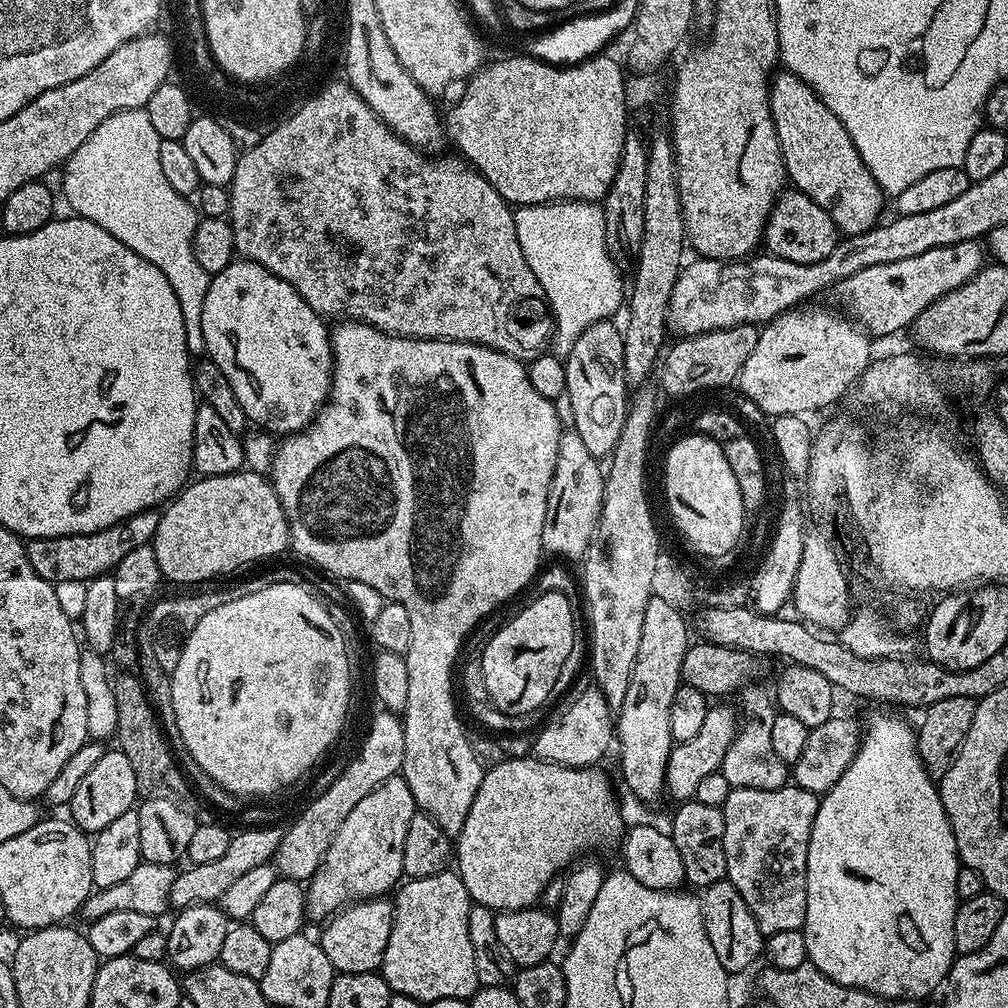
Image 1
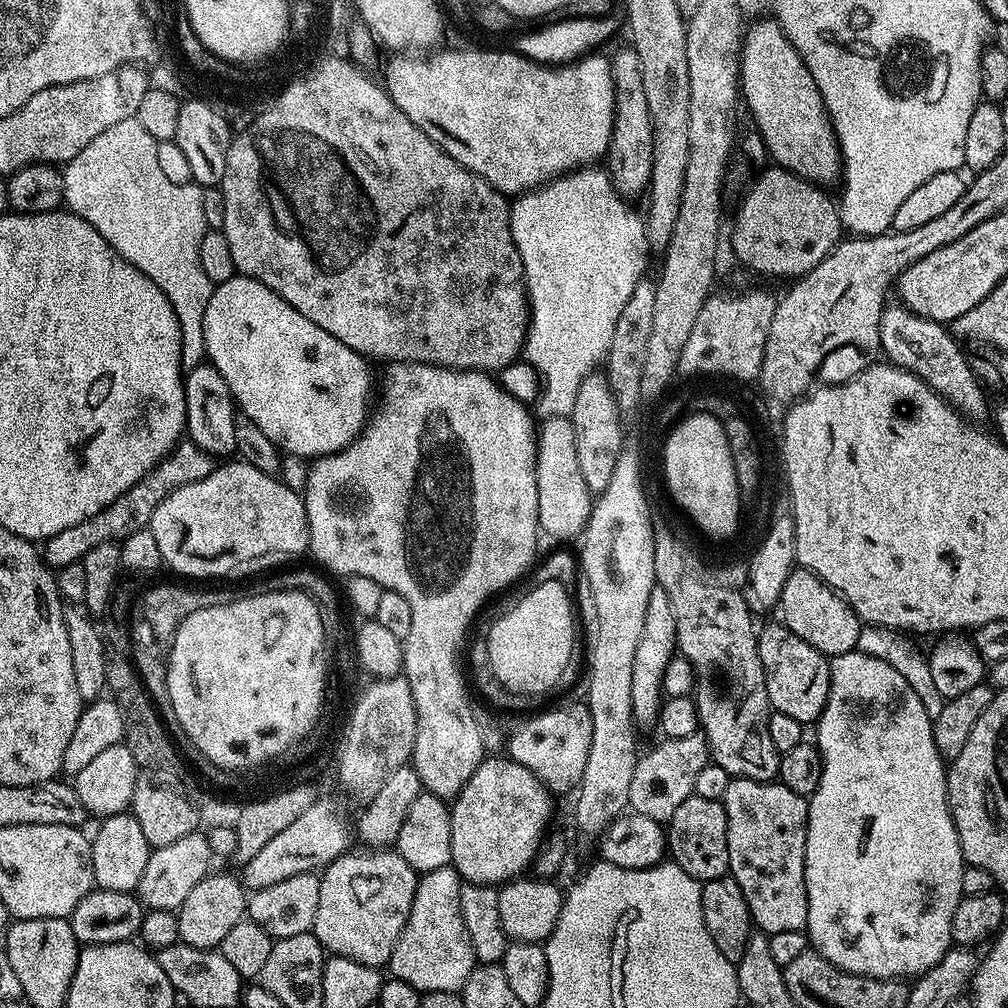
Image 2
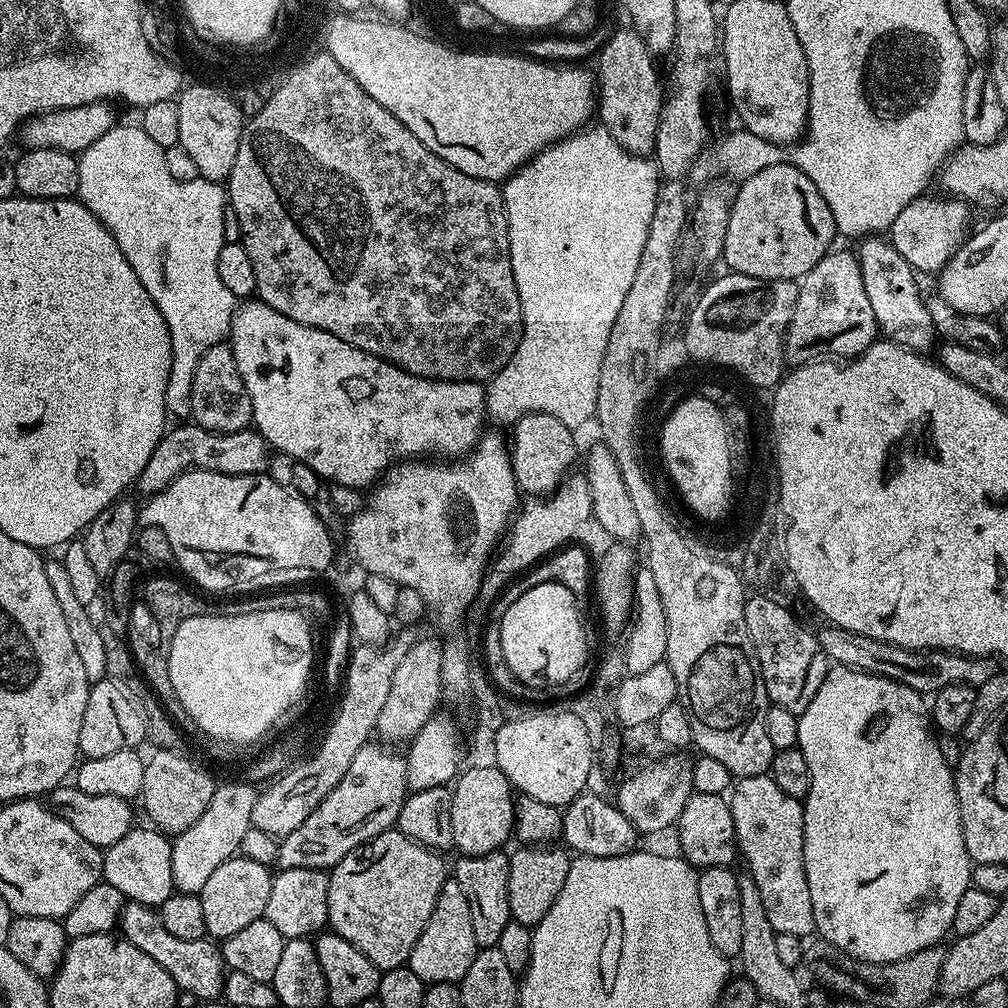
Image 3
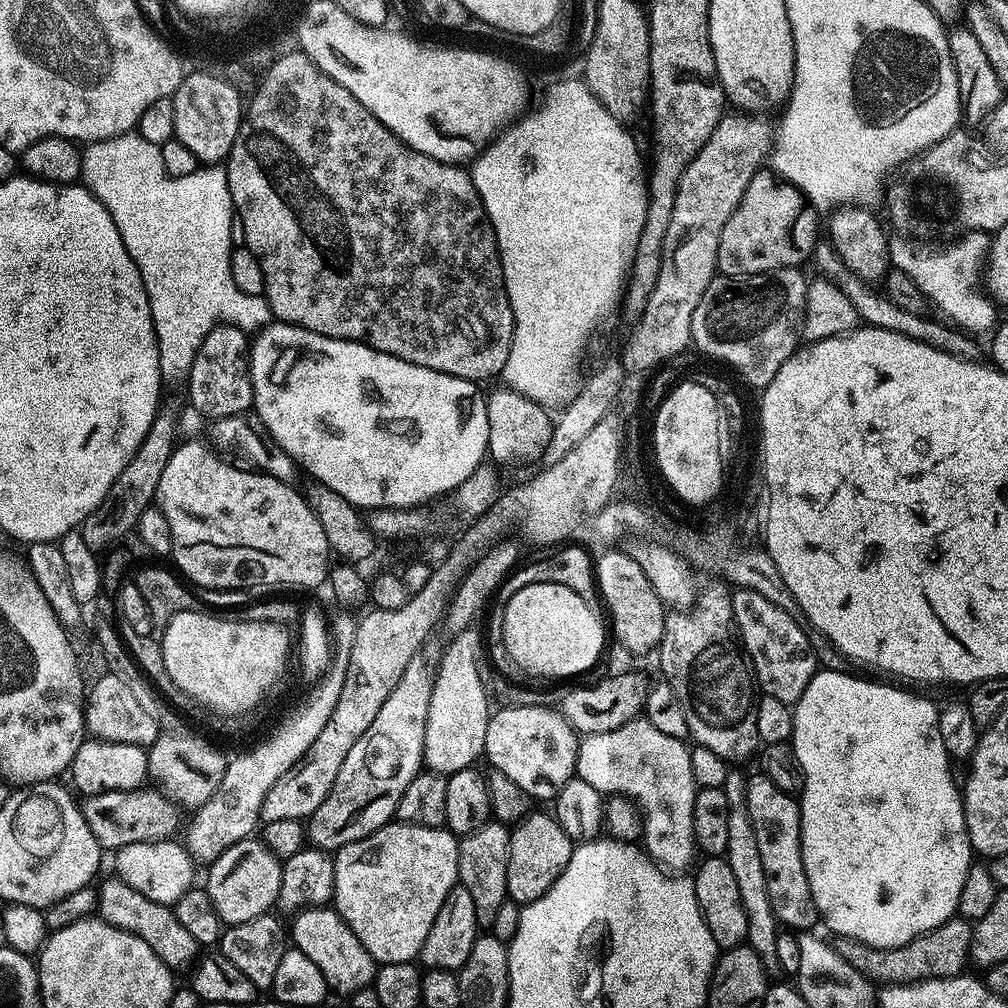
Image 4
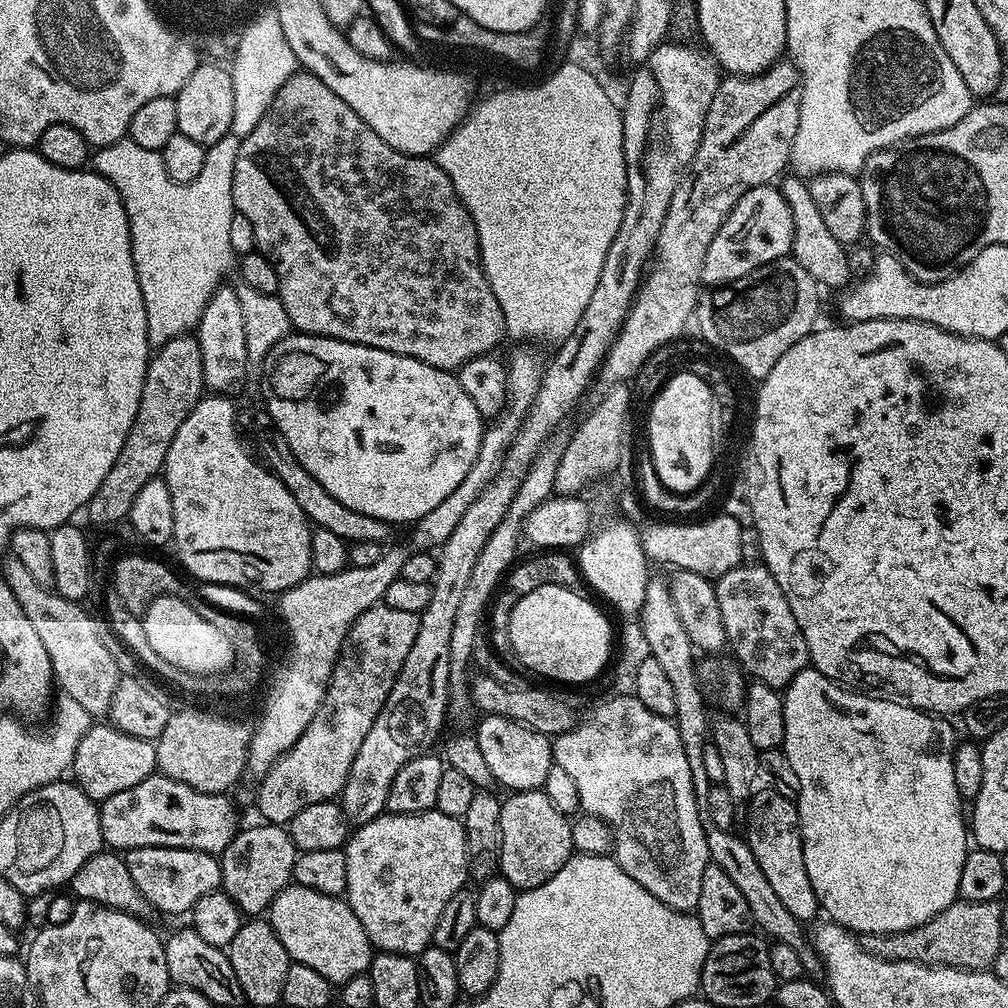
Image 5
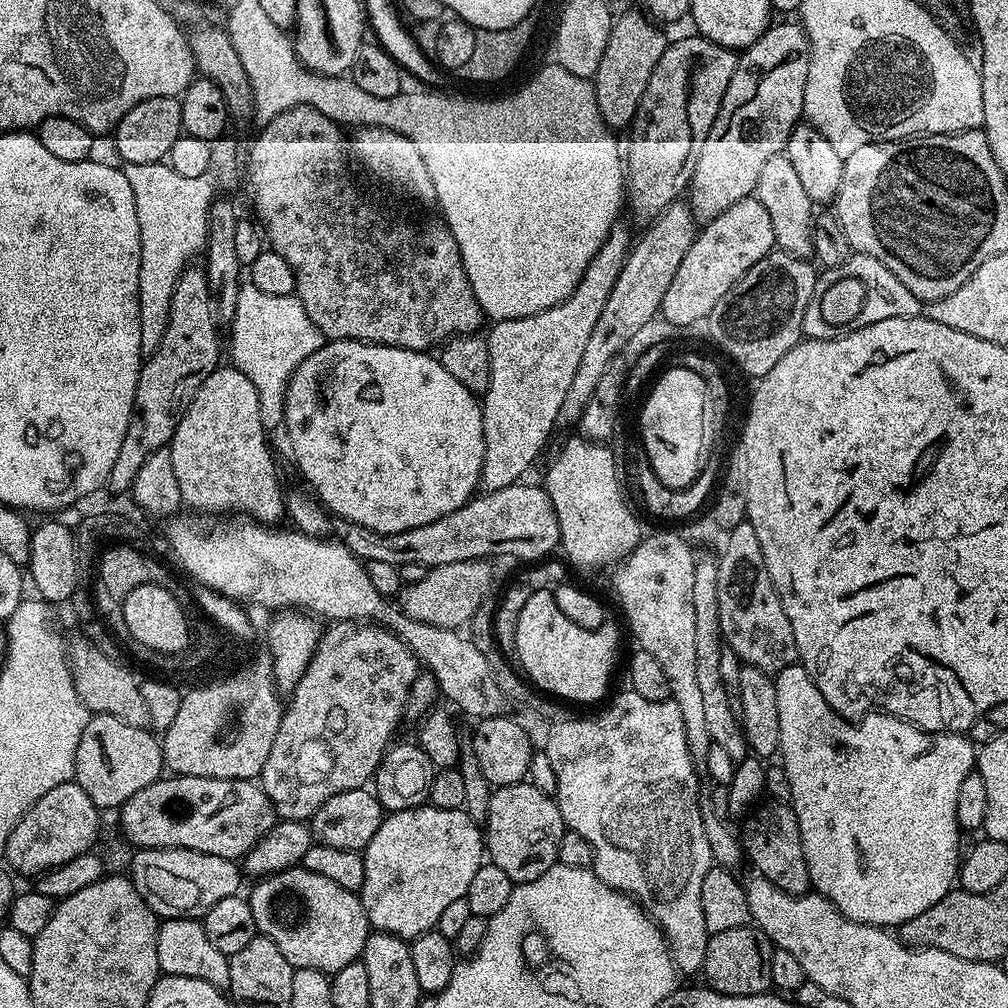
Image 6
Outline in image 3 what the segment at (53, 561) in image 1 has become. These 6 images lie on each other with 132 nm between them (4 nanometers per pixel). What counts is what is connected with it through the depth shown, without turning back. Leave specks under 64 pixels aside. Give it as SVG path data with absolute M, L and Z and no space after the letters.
M195 422L181 424L184 424L181 428L169 427L165 431L164 437L158 442L158 446L154 446L154 454L150 458L150 462L146 462L146 466L142 470L138 488L144 491L145 497L156 495L181 473L194 468L206 468L212 472L234 474L235 476L240 476L242 473L263 473L267 469L268 447L259 432L250 428L242 431L214 432L206 430L201 424Z

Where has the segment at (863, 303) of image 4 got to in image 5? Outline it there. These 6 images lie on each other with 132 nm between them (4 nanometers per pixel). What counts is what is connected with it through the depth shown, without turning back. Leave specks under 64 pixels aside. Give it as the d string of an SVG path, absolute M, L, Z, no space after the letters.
M795 174L785 175L778 184L780 193L786 198L786 202L790 206L790 214L794 218L791 259L796 260L798 266L802 266L802 270L806 270L806 274L813 276L817 285L823 286L825 289L827 289L826 287L843 289L853 279L848 265L848 253L845 245L840 244L838 238L834 238L834 234L830 234L830 229L827 228L826 221L822 219L818 206L814 206L814 198L810 198L808 186L807 179Z

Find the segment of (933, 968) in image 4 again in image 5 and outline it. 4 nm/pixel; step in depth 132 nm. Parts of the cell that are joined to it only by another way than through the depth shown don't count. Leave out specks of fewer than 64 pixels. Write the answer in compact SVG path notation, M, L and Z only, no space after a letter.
M958 898L950 906L946 906L946 910L934 914L934 918L922 922L922 926L914 926L905 932L888 934L866 932L859 937L858 943L866 954L890 962L914 962L982 972L995 965L996 955L1005 943L1004 936L1006 930L1002 926L1000 900L970 902Z

